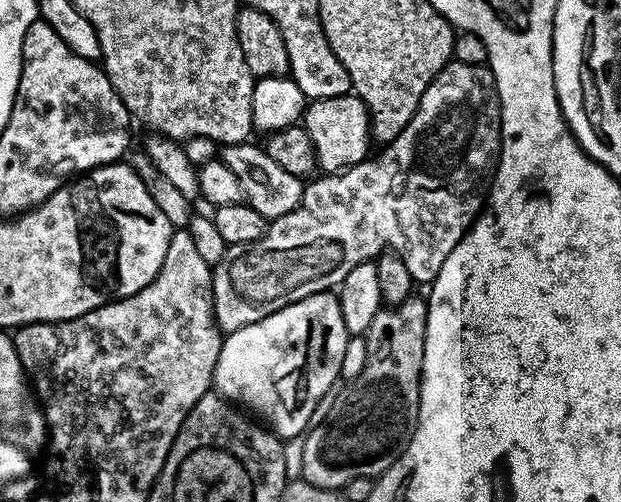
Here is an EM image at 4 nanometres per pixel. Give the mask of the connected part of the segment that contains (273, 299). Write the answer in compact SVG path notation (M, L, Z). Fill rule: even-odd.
M449 61L436 74L434 81L426 89L426 93L422 93L422 101L418 105L414 117L410 117L406 129L402 129L402 133L398 133L398 137L394 137L394 141L387 144L381 151L384 152L377 159L369 157L363 163L347 167L345 171L324 173L313 178L305 186L304 196L299 205L290 213L271 220L267 224L262 238L253 243L234 243L226 247L225 255L212 267L212 310L216 317L216 325L221 332L231 333L237 331L254 321L262 321L262 317L270 317L270 313L274 313L294 301L302 301L302 297L310 297L319 291L332 291L339 288L340 283L346 277L346 273L350 273L350 269L354 269L354 265L375 260L385 249L405 263L406 269L409 270L417 284L431 285L438 277L446 257L450 257L453 249L459 247L460 238L470 230L472 224L476 221L476 216L483 211L488 198L488 189L492 186L496 160L500 157L500 98L498 97L498 89L492 76L491 67L487 65L482 67L478 65L462 65L455 61Z

